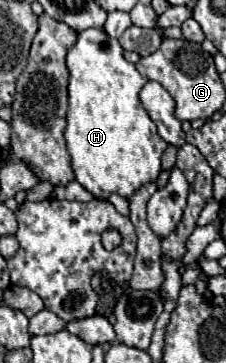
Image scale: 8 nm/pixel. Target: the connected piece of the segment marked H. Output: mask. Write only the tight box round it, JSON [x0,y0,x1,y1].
[65,28,167,198]

